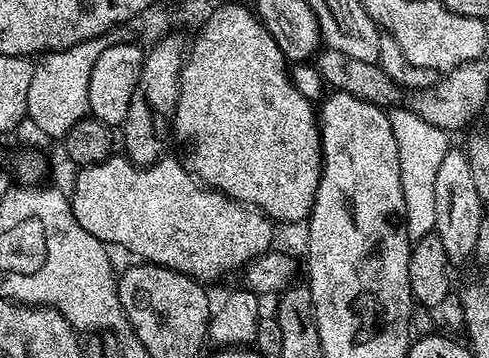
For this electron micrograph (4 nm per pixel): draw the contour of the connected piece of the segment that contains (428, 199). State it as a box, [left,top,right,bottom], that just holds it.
[393,129,449,243]

